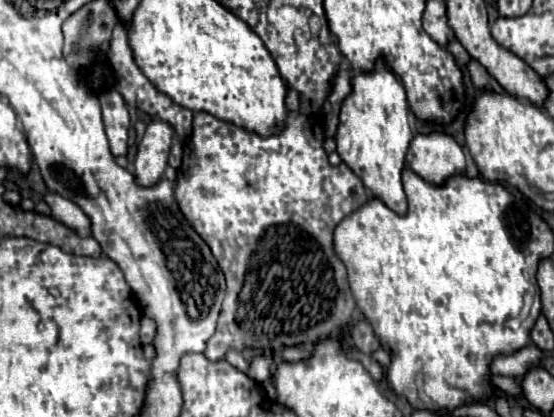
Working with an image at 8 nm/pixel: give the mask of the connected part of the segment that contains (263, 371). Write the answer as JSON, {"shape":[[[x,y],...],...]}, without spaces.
{"shape":[[[271,354],[269,356],[257,356],[257,358],[251,360],[247,376],[257,380],[257,382],[263,382],[263,380],[267,380],[271,376],[271,372],[269,372],[271,364],[273,364],[273,356]]]}

